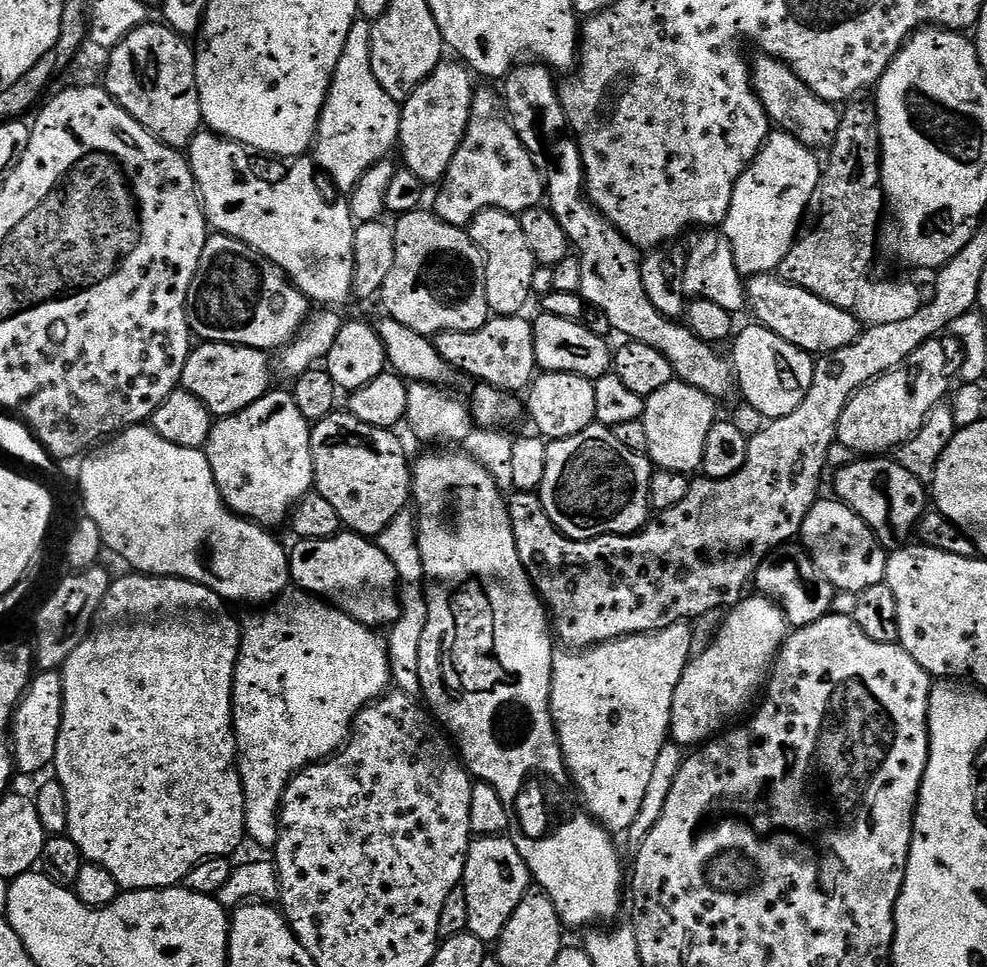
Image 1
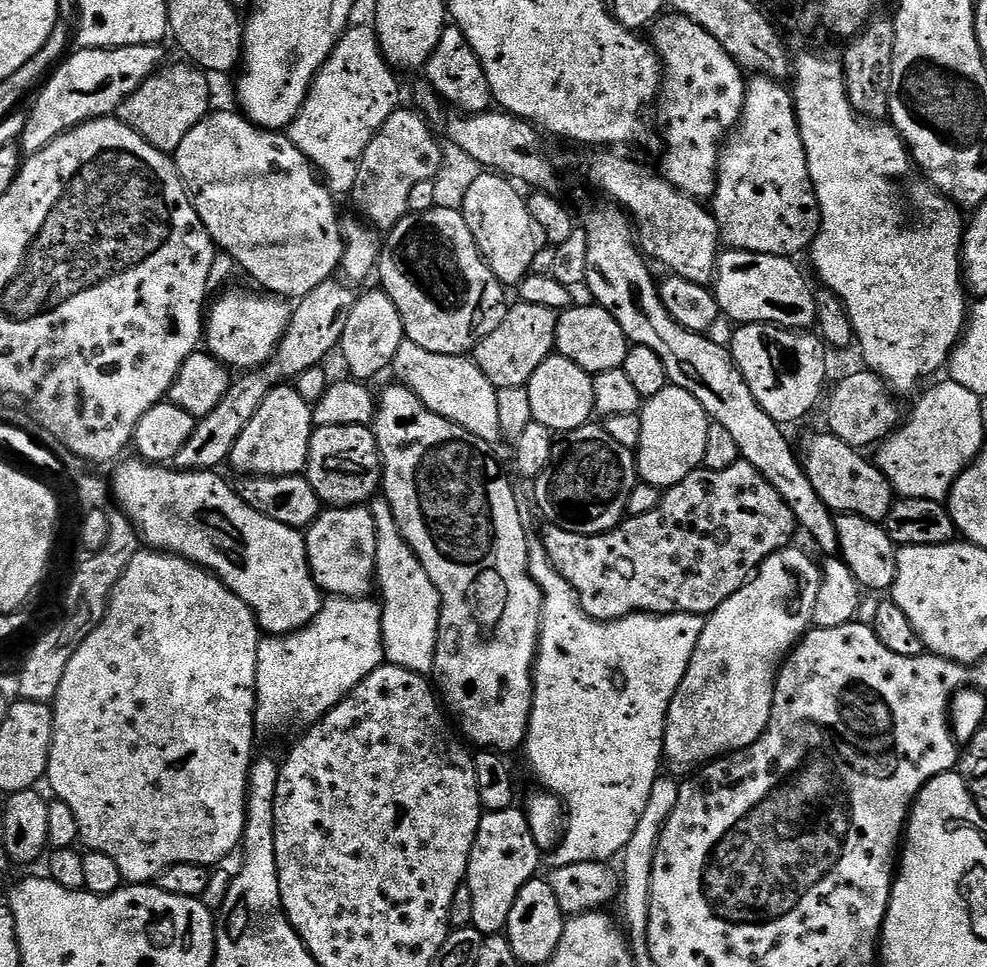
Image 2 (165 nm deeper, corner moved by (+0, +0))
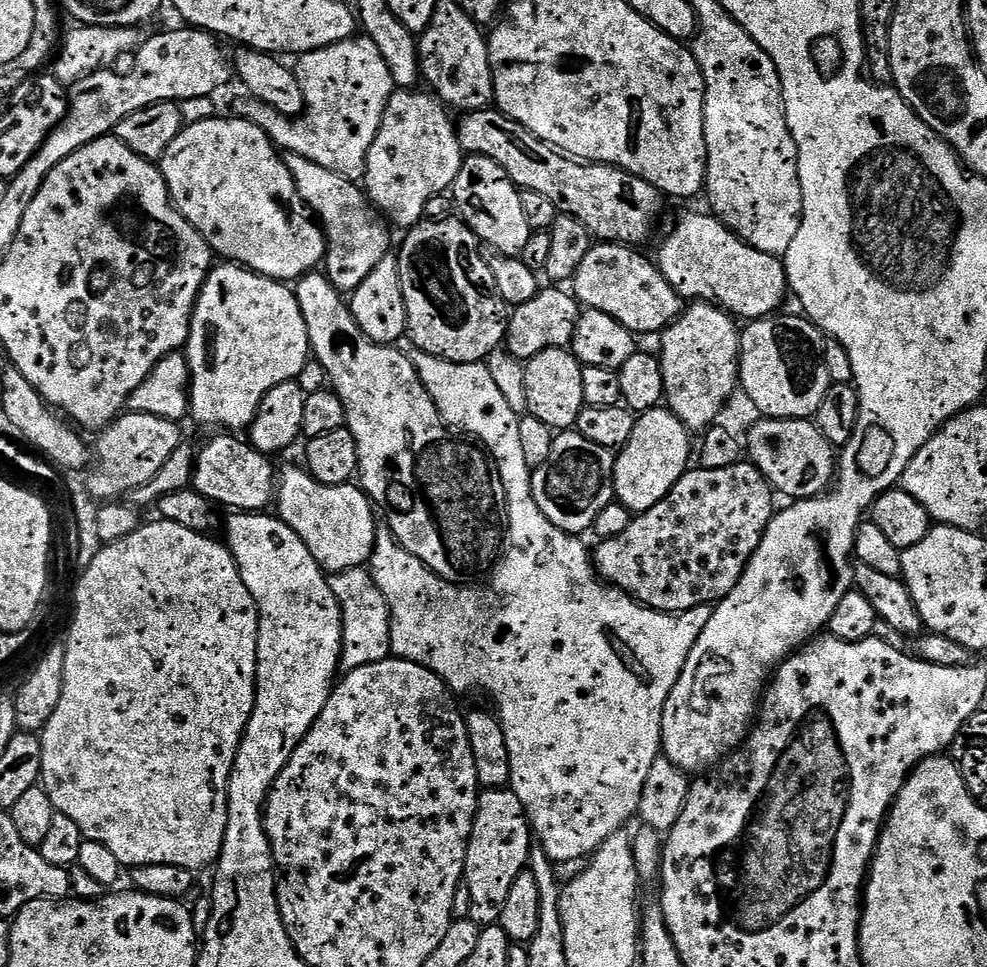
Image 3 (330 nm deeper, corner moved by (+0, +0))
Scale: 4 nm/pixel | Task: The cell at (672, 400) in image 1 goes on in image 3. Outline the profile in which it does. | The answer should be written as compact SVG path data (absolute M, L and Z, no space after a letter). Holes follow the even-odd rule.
M657 406L649 412L639 413L636 417L634 434L630 434L630 442L626 442L624 447L619 449L616 456L616 469L614 470L614 486L616 487L615 499L633 513L639 514L650 510L675 486L677 482L689 471L690 463L688 459L694 456L694 440L690 437L690 430L683 424L673 412L669 412L667 407Z

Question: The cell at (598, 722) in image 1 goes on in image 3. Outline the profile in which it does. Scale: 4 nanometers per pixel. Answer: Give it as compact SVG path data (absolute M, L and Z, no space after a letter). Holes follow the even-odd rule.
M407 334L400 336L394 346L410 358L411 364L418 370L419 378L426 386L427 392L444 422L449 427L462 428L461 431L480 441L488 449L489 455L499 470L499 476L502 478L503 492L507 498L508 522L506 525L506 551L499 563L495 565L494 571L496 573L492 576L492 584L480 589L463 588L465 586L463 583L442 579L437 572L427 568L417 556L410 554L410 550L406 550L396 541L395 536L392 535L392 529L388 527L387 523L377 523L376 545L366 567L371 572L378 590L382 590L388 603L388 609L392 611L392 651L399 659L418 662L418 666L426 666L434 674L438 674L438 678L442 678L453 693L461 694L460 692L468 692L471 688L481 688L482 691L489 692L496 699L497 706L495 705L495 707L498 709L500 725L506 734L506 750L510 750L510 774L512 775L510 791L518 798L518 802L522 802L524 813L527 814L528 822L532 825L539 847L543 848L548 859L557 865L568 864L571 860L581 859L580 861L583 861L585 858L591 857L592 853L597 852L602 846L602 842L606 842L606 838L610 838L610 834L621 831L627 825L624 823L632 815L635 817L639 813L646 778L649 777L650 768L662 752L660 735L662 734L664 707L690 658L690 650L694 650L694 642L698 642L702 630L706 630L706 622L710 622L713 605L694 606L685 612L658 612L655 608L647 608L645 604L626 595L621 588L613 588L612 585L605 584L596 572L590 548L587 548L580 541L583 539L579 535L562 531L558 526L554 526L554 522L550 522L546 518L546 514L543 514L534 500L532 486L534 470L526 461L522 441L519 439L519 414L528 409L524 364L509 354L505 347L501 346L492 351L486 363L452 363L449 360L440 359L436 355L426 354L414 344L412 337Z

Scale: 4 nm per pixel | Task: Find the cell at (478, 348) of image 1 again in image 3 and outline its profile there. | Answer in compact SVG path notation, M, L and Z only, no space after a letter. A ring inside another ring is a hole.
M560 286L541 287L539 294L530 302L515 305L508 318L506 349L521 362L533 360L547 348L568 348L578 326L582 305L571 291Z

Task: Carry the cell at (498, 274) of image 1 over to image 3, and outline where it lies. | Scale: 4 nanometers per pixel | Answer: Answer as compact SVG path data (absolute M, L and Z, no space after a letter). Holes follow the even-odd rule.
M469 155L463 157L461 172L450 189L459 219L468 225L481 245L497 248L504 258L523 254L533 234L530 222L526 222L526 213L522 211L520 193L521 189L509 178L506 170L494 162L494 158Z

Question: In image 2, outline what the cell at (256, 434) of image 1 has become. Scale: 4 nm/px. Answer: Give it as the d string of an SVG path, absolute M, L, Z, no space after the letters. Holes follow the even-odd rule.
M279 386L272 389L268 396L257 408L250 422L238 435L234 442L230 464L237 468L237 473L258 476L295 476L303 473L308 467L308 447L314 431L312 423L313 405L306 403L302 394L296 392L295 387Z

